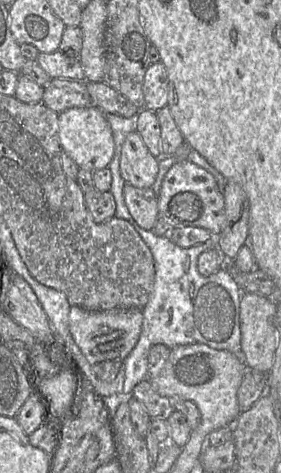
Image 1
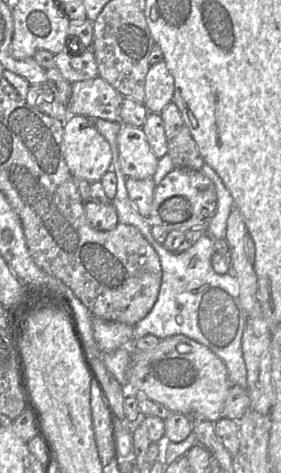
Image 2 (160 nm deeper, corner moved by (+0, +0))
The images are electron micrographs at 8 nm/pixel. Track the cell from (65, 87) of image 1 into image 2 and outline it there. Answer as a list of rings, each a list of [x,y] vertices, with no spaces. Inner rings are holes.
[[[101,77],[74,82],[67,104],[70,115],[83,115],[92,120],[121,121],[124,96]]]

